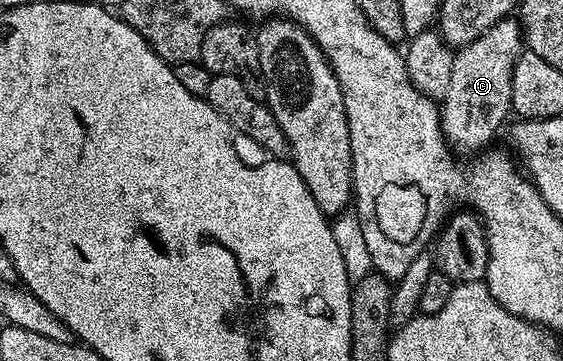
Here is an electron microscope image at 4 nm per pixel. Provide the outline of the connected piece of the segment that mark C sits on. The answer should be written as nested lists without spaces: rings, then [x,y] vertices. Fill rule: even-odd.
[[[507,16],[501,19],[500,22],[496,22],[486,32],[482,32],[482,36],[478,36],[478,40],[474,40],[470,44],[459,47],[455,51],[456,59],[454,60],[454,69],[450,71],[450,89],[446,92],[446,96],[442,99],[442,105],[440,106],[440,127],[444,130],[444,139],[447,140],[449,147],[453,151],[459,152],[459,150],[476,150],[472,152],[480,152],[489,145],[488,142],[496,134],[496,129],[503,124],[504,121],[509,121],[508,114],[512,110],[512,73],[514,72],[514,64],[516,59],[520,57],[522,53],[522,31],[520,29],[519,21],[515,17]]]

